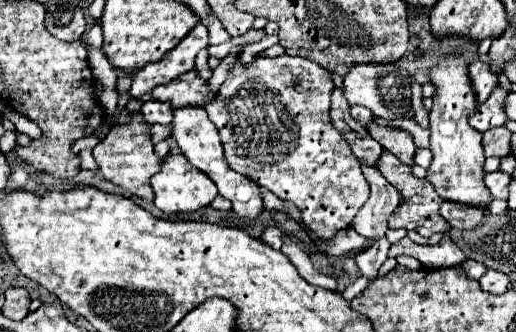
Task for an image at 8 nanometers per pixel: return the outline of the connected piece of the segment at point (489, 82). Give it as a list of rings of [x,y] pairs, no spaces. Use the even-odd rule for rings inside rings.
[[[480,59],[472,61],[470,67],[468,67],[468,75],[470,75],[470,81],[472,81],[472,87],[474,87],[474,93],[478,97],[478,101],[486,101],[490,91],[496,87],[498,79],[496,75],[492,73],[492,69],[488,69],[488,63],[482,63]]]

